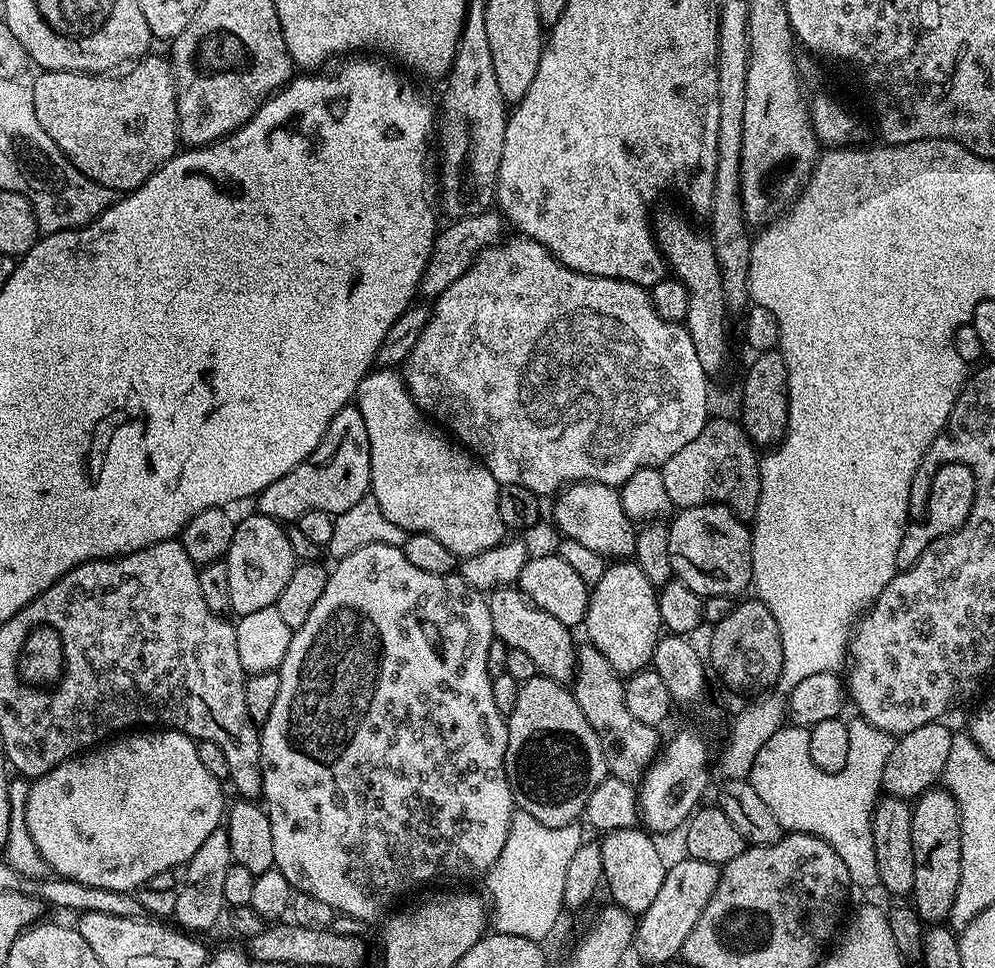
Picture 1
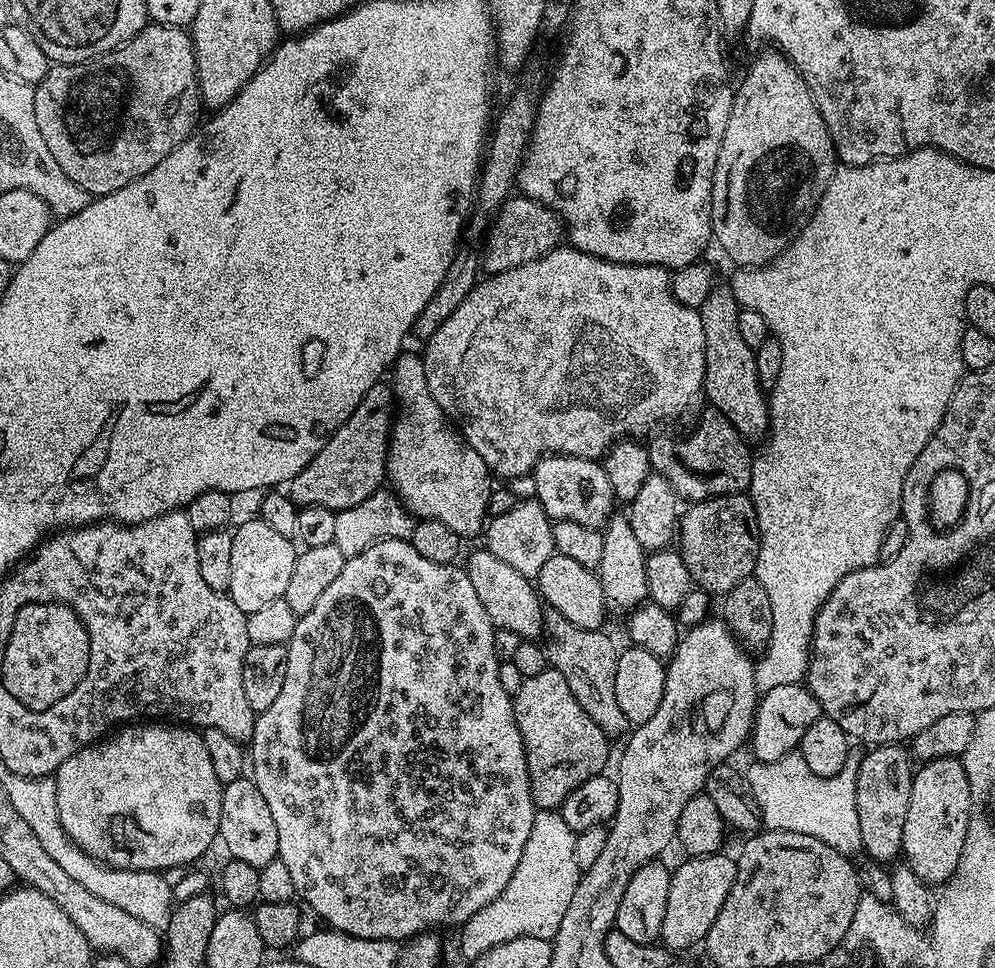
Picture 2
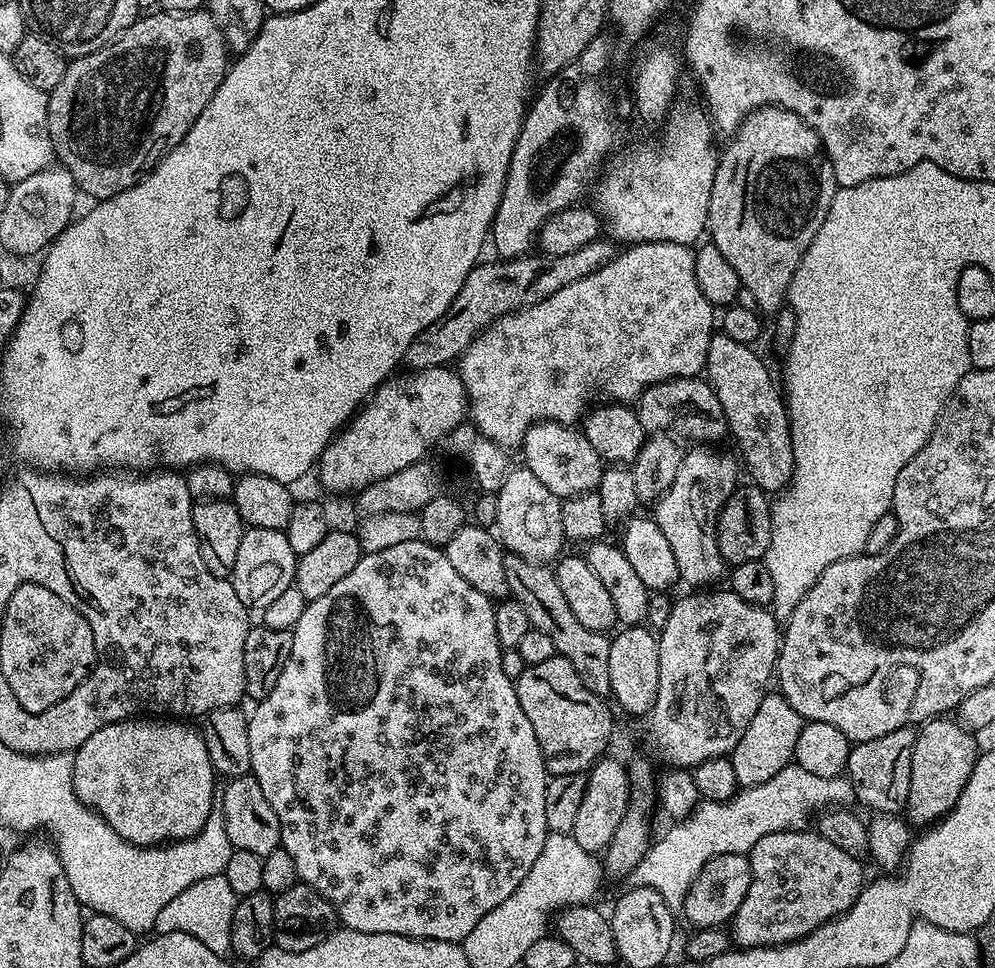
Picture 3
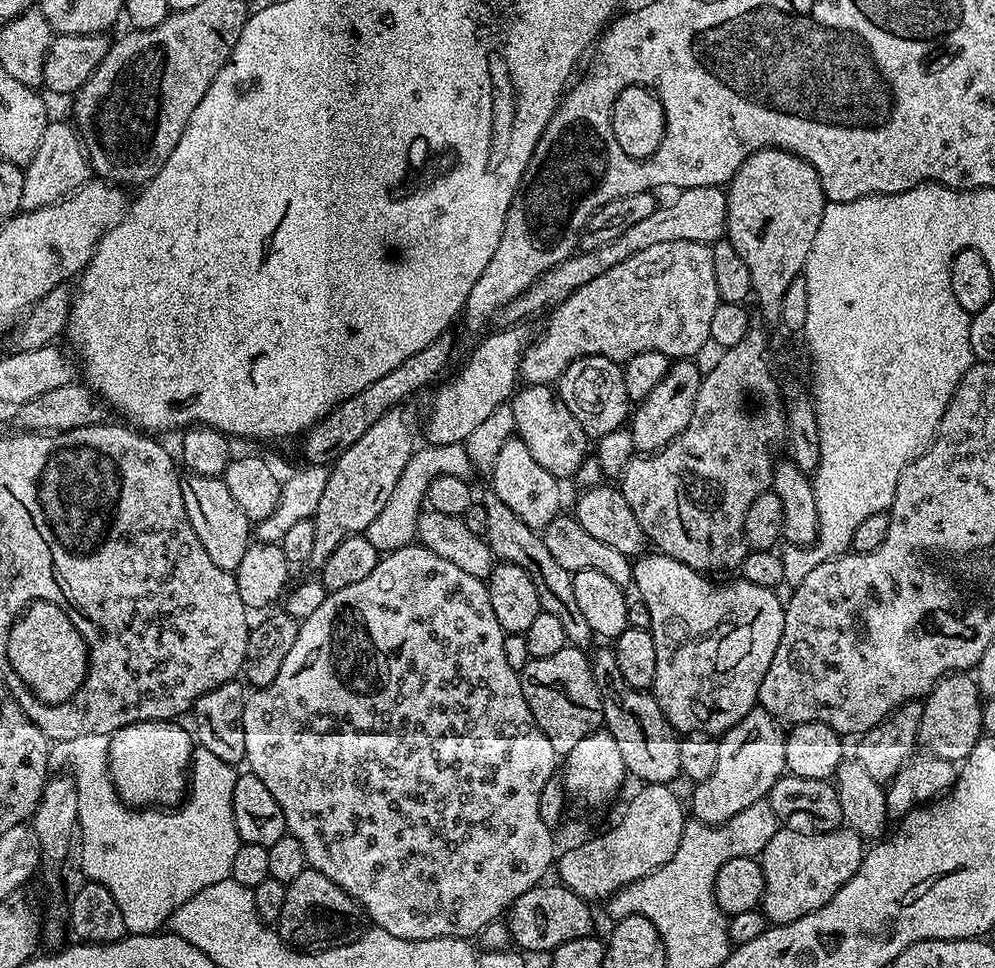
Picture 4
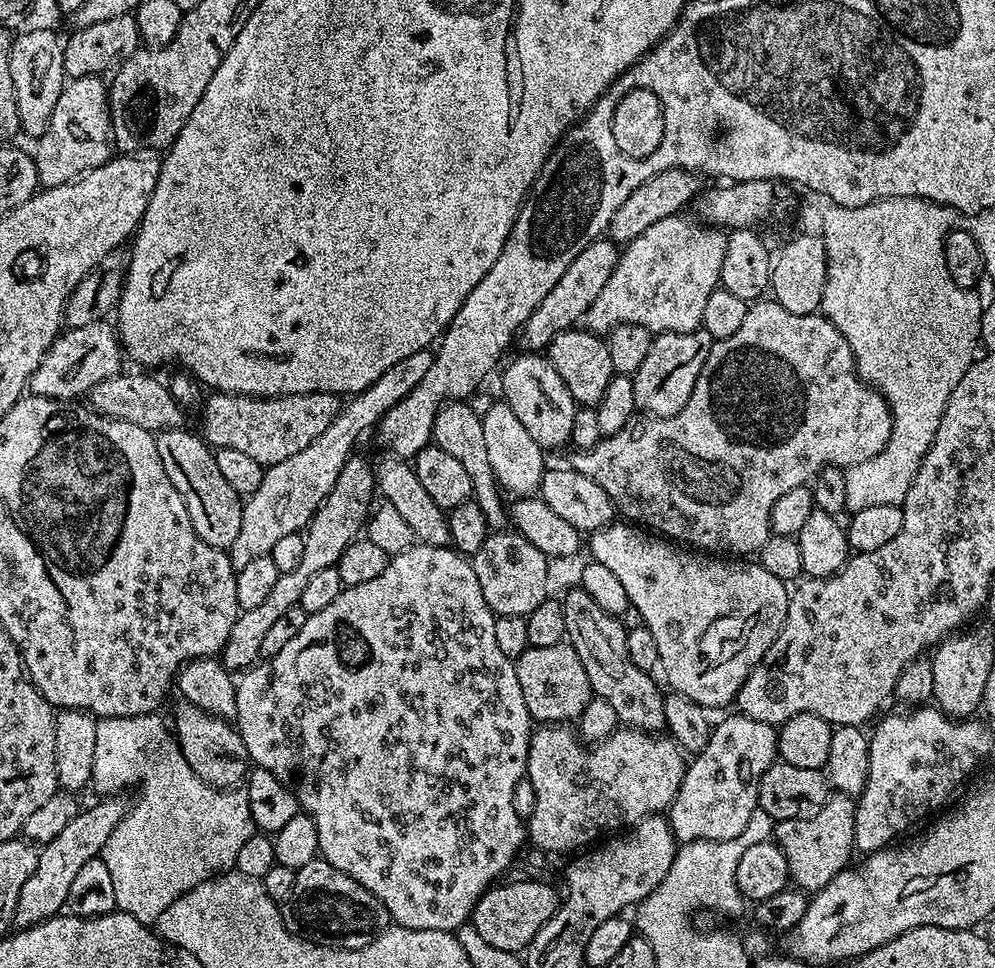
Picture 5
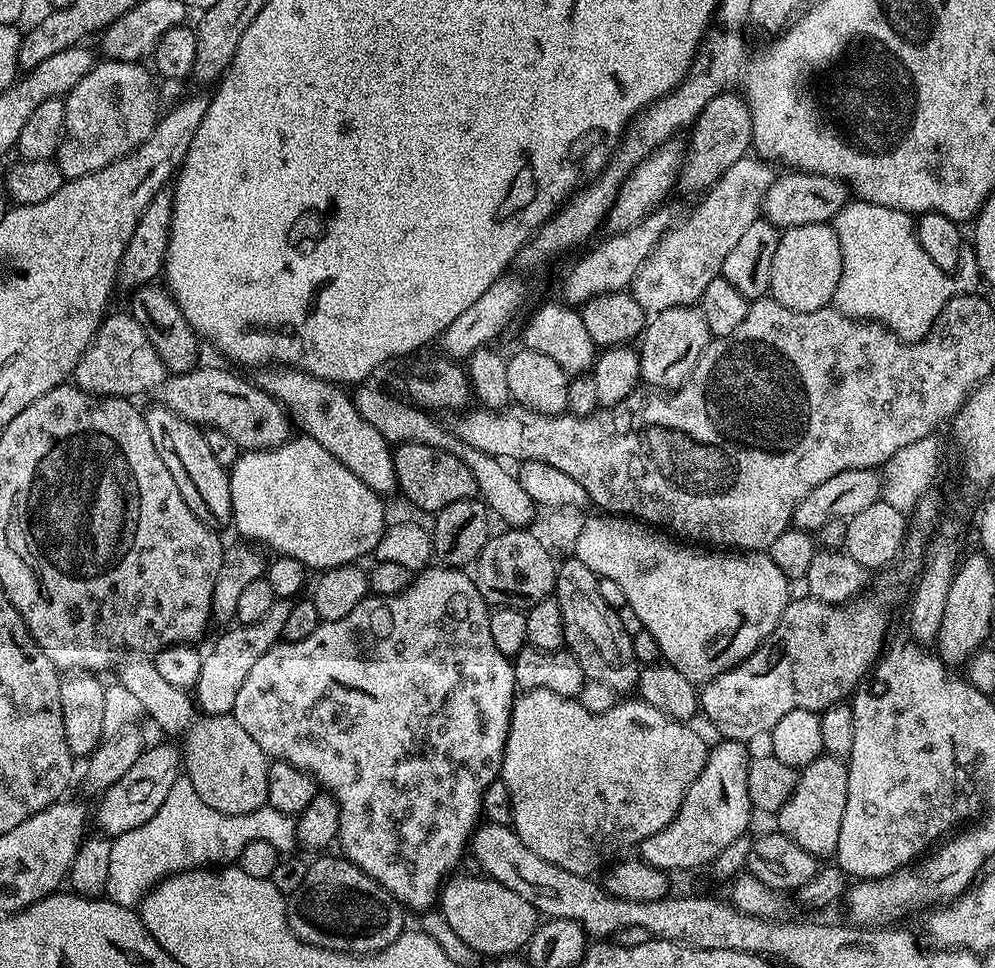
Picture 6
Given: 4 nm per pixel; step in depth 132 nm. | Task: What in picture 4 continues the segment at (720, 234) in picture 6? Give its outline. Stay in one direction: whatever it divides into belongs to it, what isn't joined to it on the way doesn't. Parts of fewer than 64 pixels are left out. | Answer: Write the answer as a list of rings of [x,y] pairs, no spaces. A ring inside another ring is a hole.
[[[661,242],[658,246],[649,246],[647,250],[642,250],[630,258],[626,258],[626,262],[614,266],[614,270],[606,270],[606,274],[601,274],[598,278],[594,278],[594,282],[586,282],[586,286],[574,290],[574,294],[570,294],[561,304],[551,309],[549,316],[552,317],[549,318],[548,325],[544,328],[544,333],[537,340],[535,337],[524,352],[524,363],[522,365],[523,383],[525,385],[551,385],[553,382],[559,381],[560,375],[566,370],[566,366],[570,366],[570,362],[574,362],[580,356],[605,356],[617,362],[626,362],[643,352],[661,352],[669,356],[673,361],[695,357],[697,355],[695,352],[702,351],[704,343],[706,345],[709,343],[710,317],[714,315],[714,310],[721,302],[718,294],[718,282],[714,282],[714,258],[709,245],[699,244],[698,242]]]

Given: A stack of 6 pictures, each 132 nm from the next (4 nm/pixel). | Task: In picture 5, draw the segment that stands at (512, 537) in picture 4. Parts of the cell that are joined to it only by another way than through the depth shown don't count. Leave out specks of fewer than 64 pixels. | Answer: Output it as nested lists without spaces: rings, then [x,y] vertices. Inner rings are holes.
[[[449,402],[440,409],[436,415],[432,439],[435,447],[446,450],[446,454],[454,454],[472,483],[472,495],[478,506],[482,506],[482,514],[486,514],[488,527],[492,530],[500,530],[509,523],[510,508],[502,495],[502,489],[496,483],[494,466],[490,466],[490,450],[486,450],[486,430],[484,421],[479,411],[475,412],[468,402]]]

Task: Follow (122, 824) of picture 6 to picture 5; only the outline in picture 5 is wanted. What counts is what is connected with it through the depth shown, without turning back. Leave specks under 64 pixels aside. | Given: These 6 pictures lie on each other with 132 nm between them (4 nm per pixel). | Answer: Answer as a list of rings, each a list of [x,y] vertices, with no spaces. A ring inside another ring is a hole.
[[[100,798],[93,808],[77,811],[76,816],[66,822],[66,827],[61,830],[49,844],[39,849],[34,874],[26,878],[22,886],[22,894],[18,894],[18,906],[14,921],[17,929],[33,928],[43,920],[49,920],[63,909],[67,902],[70,886],[77,877],[78,870],[99,857],[106,846],[106,838],[114,834],[118,822],[126,815],[126,804],[120,798]]]

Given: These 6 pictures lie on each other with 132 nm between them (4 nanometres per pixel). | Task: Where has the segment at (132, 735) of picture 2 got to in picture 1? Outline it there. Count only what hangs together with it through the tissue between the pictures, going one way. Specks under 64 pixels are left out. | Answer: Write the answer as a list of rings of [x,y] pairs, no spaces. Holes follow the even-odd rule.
[[[136,730],[131,734],[121,735],[95,750],[74,756],[71,760],[64,760],[48,771],[46,775],[35,777],[28,789],[24,817],[26,826],[30,830],[30,838],[34,838],[34,846],[40,851],[49,869],[57,877],[85,884],[86,887],[100,887],[102,890],[131,893],[133,890],[143,889],[147,885],[144,884],[147,880],[152,880],[155,876],[160,876],[163,872],[178,867],[179,864],[180,867],[187,865],[190,857],[198,850],[198,846],[202,846],[202,842],[206,842],[206,838],[210,837],[212,831],[221,827],[222,817],[226,812],[226,803],[224,804],[224,792],[220,788],[223,788],[221,781],[216,780],[214,774],[210,774],[210,770],[206,770],[206,766],[202,766],[202,761],[198,759],[196,741],[185,732],[179,730]]]

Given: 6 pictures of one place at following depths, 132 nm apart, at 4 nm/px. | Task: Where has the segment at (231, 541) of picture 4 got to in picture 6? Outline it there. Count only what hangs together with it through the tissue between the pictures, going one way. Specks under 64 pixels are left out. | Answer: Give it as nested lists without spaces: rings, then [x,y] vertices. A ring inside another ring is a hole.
[[[163,406],[147,409],[144,412],[146,430],[150,430],[150,442],[154,442],[154,450],[158,450],[158,458],[166,462],[166,470],[174,477],[178,486],[178,494],[186,498],[186,506],[190,506],[197,518],[207,528],[221,530],[232,524],[232,503],[230,502],[229,469],[223,468],[214,458],[204,437],[205,429],[198,424],[191,424],[186,418],[174,414],[174,410]]]

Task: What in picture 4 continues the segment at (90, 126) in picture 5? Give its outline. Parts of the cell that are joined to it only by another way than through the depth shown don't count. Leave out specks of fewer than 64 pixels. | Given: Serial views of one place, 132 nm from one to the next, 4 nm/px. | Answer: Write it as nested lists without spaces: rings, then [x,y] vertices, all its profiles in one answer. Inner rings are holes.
[[[53,119],[42,134],[42,142],[34,158],[24,168],[21,209],[31,210],[59,204],[77,188],[89,183],[89,180],[88,154],[80,142],[80,133],[71,123],[63,124],[62,121]]]

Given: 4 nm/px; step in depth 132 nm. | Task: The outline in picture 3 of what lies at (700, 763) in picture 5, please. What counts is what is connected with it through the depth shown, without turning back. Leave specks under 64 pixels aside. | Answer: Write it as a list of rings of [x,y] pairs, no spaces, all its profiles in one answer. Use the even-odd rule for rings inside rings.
[[[765,694],[758,706],[758,714],[750,718],[750,726],[746,726],[746,734],[734,746],[730,759],[734,766],[736,783],[741,789],[753,788],[766,778],[774,778],[778,770],[793,763],[794,746],[798,742],[798,734],[802,734],[805,720],[786,702],[786,698],[779,694]]]

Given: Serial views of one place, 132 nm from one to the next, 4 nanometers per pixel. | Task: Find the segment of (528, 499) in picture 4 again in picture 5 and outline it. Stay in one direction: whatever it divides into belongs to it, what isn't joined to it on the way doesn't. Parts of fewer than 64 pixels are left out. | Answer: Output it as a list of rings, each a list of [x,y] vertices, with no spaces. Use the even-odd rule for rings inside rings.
[[[507,402],[492,404],[483,409],[482,419],[486,430],[486,450],[490,450],[490,466],[494,466],[496,483],[505,493],[513,492],[516,498],[532,498],[539,493],[540,483],[544,480],[546,463],[544,464],[545,449],[530,438],[526,426],[518,422],[514,410],[510,410]]]

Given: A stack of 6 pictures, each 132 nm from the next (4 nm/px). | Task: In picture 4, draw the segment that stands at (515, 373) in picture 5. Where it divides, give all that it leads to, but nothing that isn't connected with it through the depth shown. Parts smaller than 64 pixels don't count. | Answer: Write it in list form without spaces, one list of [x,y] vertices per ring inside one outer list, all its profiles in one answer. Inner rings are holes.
[[[529,384],[521,387],[510,401],[512,420],[516,423],[515,435],[524,443],[526,450],[534,454],[534,462],[557,478],[575,477],[590,452],[590,437],[578,426],[578,421],[560,400],[559,391],[546,384]]]

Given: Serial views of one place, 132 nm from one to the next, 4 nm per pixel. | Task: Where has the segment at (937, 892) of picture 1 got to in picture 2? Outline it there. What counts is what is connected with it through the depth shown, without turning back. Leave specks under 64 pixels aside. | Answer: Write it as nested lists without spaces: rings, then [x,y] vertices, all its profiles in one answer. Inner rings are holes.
[[[947,756],[937,760],[926,760],[913,771],[910,807],[906,810],[906,826],[902,830],[902,860],[910,870],[914,870],[914,874],[918,874],[918,878],[924,880],[925,884],[943,886],[956,872],[966,842],[966,830],[974,819],[972,803],[974,803],[974,797],[970,790],[963,759]]]

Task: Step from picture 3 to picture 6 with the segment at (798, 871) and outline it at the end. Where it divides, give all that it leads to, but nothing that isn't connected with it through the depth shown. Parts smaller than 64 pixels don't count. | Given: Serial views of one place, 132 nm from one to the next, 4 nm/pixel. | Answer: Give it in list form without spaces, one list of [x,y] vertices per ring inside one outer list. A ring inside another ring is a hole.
[[[821,754],[810,766],[799,769],[790,798],[775,813],[774,824],[786,838],[817,858],[835,857],[838,834],[842,834],[842,814],[848,797],[848,765],[839,756]]]

